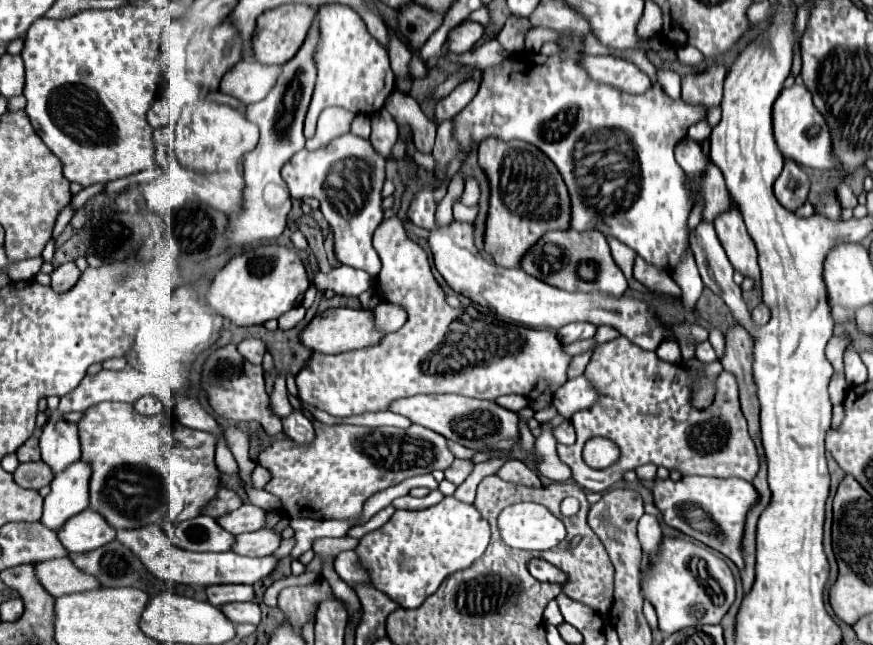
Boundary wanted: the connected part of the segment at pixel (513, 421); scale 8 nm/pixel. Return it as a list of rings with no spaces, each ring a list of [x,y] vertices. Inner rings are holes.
[[[416,395],[416,397],[406,397],[406,399],[394,401],[390,405],[390,411],[408,417],[412,423],[418,423],[418,425],[424,425],[424,427],[428,427],[432,431],[438,431],[446,439],[456,441],[456,443],[460,443],[460,445],[464,445],[468,449],[494,453],[496,457],[476,465],[474,477],[478,479],[478,483],[482,481],[482,477],[492,475],[494,471],[498,471],[498,467],[502,467],[506,461],[510,461],[512,459],[512,451],[520,445],[516,413],[500,407],[494,401],[472,399],[472,397],[462,397],[462,395]],[[504,439],[512,439],[514,441],[512,449],[506,449],[506,451],[492,449],[492,445],[496,445],[498,441],[504,441]]]

